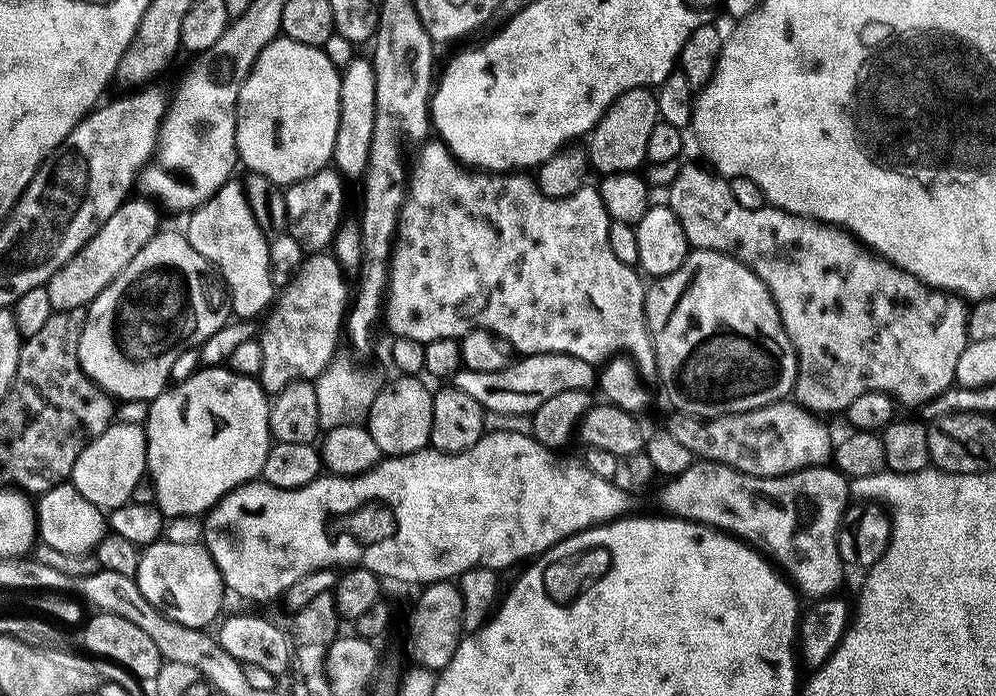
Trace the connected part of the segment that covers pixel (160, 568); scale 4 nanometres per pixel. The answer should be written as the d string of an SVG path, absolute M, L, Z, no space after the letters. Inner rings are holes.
M157 539L140 553L135 579L146 602L163 616L191 628L207 629L224 604L224 579L203 543L179 544L176 540Z

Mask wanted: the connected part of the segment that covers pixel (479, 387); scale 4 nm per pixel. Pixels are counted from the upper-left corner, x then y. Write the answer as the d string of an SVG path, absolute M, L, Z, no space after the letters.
M557 352L521 355L510 366L506 366L506 370L461 370L454 377L454 387L466 390L466 394L470 394L474 402L484 407L485 412L510 414L517 418L531 417L538 406L546 402L546 398L554 398L554 394L562 394L562 390L587 392L595 389L597 384L598 372L593 365L582 358Z

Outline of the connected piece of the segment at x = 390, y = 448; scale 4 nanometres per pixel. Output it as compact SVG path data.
M397 375L383 389L377 391L374 402L366 417L366 427L370 438L378 442L378 450L385 457L405 456L425 451L430 444L432 429L433 389L424 385L420 376Z

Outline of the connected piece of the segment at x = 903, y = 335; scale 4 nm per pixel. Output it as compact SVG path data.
M685 163L681 167L678 178L674 178L674 182L666 190L666 196L668 196L666 203L669 208L674 210L678 222L682 222L682 230L693 249L705 248L715 252L733 252L736 259L743 262L751 272L758 274L758 278L762 278L762 282L770 290L770 294L778 306L782 326L796 351L795 403L813 414L823 414L822 412L843 413L850 406L850 402L854 402L854 398L862 398L862 394L867 392L884 392L891 396L893 401L899 402L901 405L904 403L908 408L916 408L919 404L920 407L927 406L931 400L938 398L956 384L958 358L962 358L962 350L966 350L969 342L968 314L970 308L959 295L924 283L906 269L900 268L899 265L885 259L884 256L873 252L851 232L840 226L825 223L823 220L811 220L809 216L796 216L792 212L783 212L781 208L771 206L765 206L758 210L746 210L746 206L738 206L734 194L730 194L728 180L715 171L709 170L707 167L704 168L699 168L696 164Z

